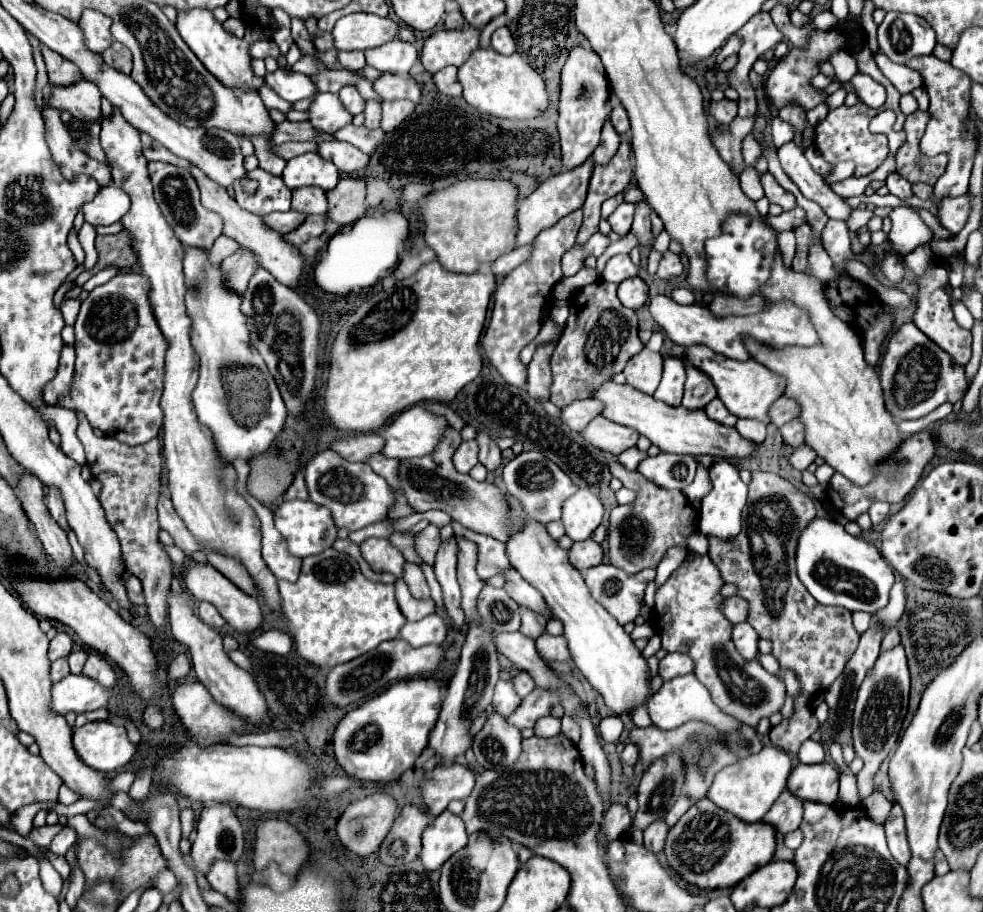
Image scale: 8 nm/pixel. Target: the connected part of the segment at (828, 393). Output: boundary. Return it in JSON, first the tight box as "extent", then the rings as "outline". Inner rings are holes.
{"extent":[744,252,902,486],"outline":[[[774,252],[770,280],[758,290],[768,302],[776,304],[792,300],[808,314],[808,320],[820,336],[820,344],[814,346],[784,346],[770,348],[760,344],[752,336],[744,336],[744,346],[752,358],[764,364],[768,370],[786,380],[784,396],[796,400],[800,406],[798,420],[804,424],[804,442],[816,450],[836,472],[844,474],[856,486],[866,486],[872,480],[872,466],[878,464],[902,436],[892,416],[884,408],[882,388],[876,370],[864,360],[858,332],[844,324],[828,306],[822,284],[810,274],[800,274],[788,268],[782,260],[782,252]]]}

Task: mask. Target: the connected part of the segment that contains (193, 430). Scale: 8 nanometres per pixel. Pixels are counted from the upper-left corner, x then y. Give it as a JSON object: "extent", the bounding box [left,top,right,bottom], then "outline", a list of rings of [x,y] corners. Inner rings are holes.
{"extent":[100,112,280,612],"outline":[[[112,112],[110,118],[102,120],[100,144],[106,154],[106,160],[112,168],[112,182],[122,188],[130,200],[132,208],[122,218],[124,230],[132,240],[132,250],[138,258],[138,266],[142,274],[150,282],[148,300],[158,322],[158,328],[164,332],[168,340],[166,350],[166,366],[164,366],[164,394],[160,400],[160,408],[164,412],[164,466],[168,478],[168,490],[172,496],[172,504],[180,518],[184,520],[186,528],[194,534],[194,538],[210,546],[212,550],[230,554],[238,558],[248,572],[252,574],[256,588],[266,598],[268,606],[276,612],[280,610],[280,596],[276,578],[268,572],[260,556],[260,520],[256,512],[246,504],[242,496],[236,494],[234,482],[236,472],[234,468],[220,468],[216,464],[216,450],[212,448],[212,434],[196,420],[196,412],[192,408],[192,392],[198,384],[200,372],[200,358],[190,342],[192,338],[192,318],[186,312],[184,296],[188,292],[182,260],[184,260],[184,244],[176,238],[172,226],[162,216],[154,196],[152,196],[152,182],[148,176],[146,160],[142,158],[142,144],[140,132],[128,124],[120,112]],[[220,476],[224,476],[224,484],[220,484]],[[228,512],[238,518],[236,524],[228,520]]]}

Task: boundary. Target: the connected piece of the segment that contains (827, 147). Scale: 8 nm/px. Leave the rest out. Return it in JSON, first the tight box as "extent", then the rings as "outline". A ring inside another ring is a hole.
{"extent":[814,106,888,176],"outline":[[[838,106],[828,112],[828,116],[818,122],[816,132],[814,132],[814,144],[822,152],[822,156],[830,164],[838,164],[844,160],[856,162],[856,176],[866,176],[874,172],[888,156],[888,138],[884,134],[872,134],[868,130],[870,120],[878,114],[878,110],[872,110],[868,106]]]}

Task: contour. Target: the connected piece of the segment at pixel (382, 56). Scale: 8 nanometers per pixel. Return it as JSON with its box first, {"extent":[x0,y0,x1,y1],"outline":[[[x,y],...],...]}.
{"extent":[366,40,418,74],"outline":[[[390,40],[378,48],[366,50],[366,64],[380,72],[398,72],[408,74],[416,64],[418,52],[416,46],[402,40]]]}

